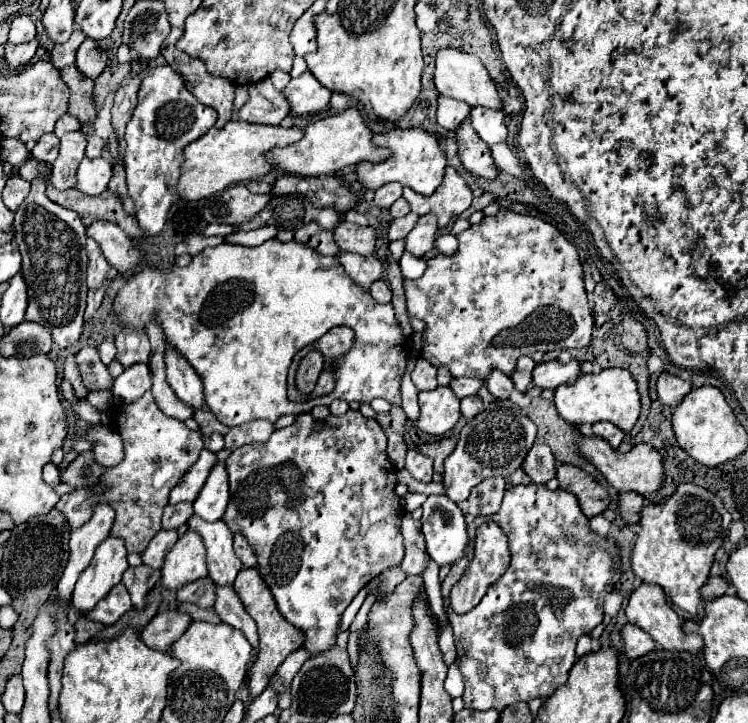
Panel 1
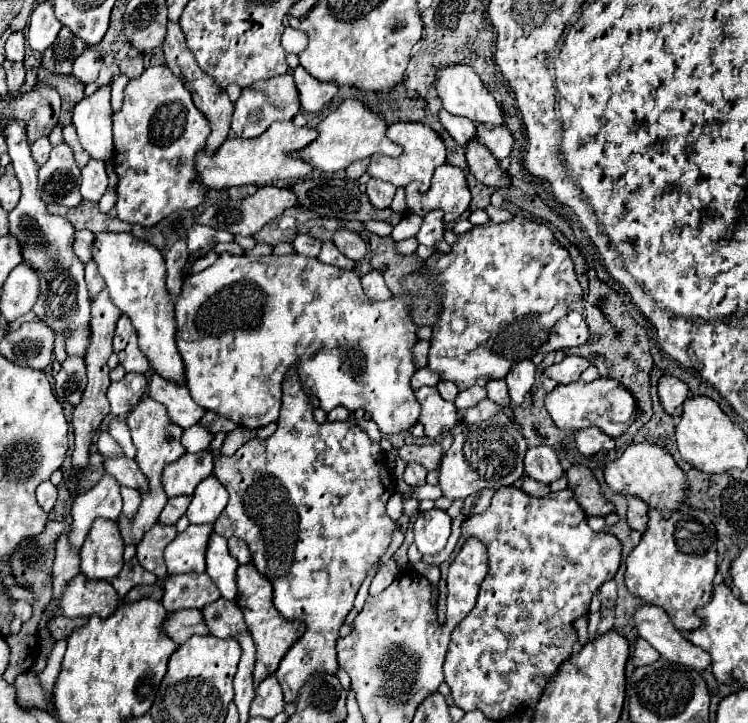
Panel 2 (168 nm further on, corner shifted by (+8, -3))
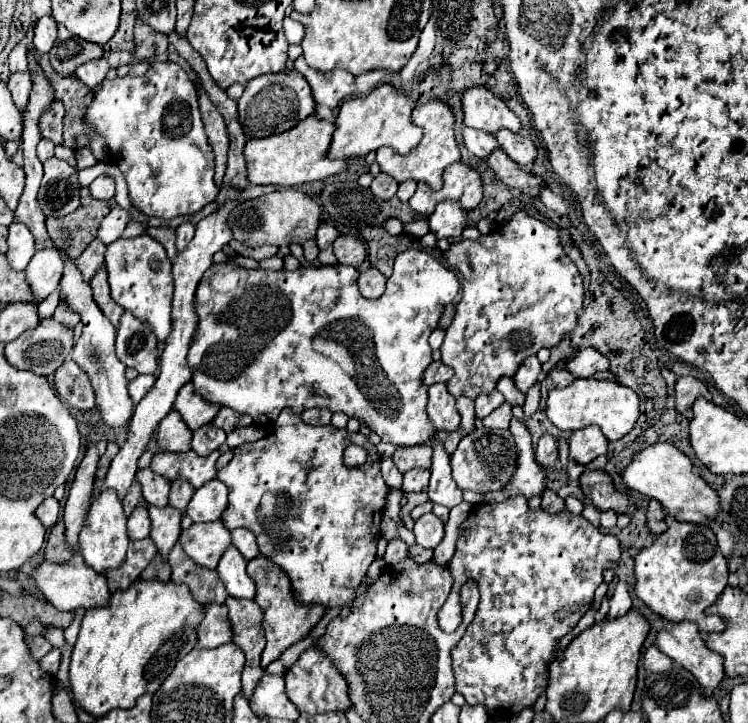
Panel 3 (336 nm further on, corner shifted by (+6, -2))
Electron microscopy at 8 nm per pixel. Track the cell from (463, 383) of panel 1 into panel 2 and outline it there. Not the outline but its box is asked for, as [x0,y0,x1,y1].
[455,386,487,410]

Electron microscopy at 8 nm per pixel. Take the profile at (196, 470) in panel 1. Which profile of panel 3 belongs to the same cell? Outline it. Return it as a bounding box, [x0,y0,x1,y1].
[151,451,219,489]

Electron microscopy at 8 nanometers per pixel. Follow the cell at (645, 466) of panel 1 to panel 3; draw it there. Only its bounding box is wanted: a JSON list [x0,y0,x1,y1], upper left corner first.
[623,443,721,525]

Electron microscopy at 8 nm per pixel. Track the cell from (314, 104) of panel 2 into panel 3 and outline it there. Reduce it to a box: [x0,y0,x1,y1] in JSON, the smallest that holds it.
[295,57,355,109]

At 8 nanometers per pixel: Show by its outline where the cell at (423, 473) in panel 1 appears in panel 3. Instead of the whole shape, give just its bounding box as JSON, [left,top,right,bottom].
[403,469,429,493]

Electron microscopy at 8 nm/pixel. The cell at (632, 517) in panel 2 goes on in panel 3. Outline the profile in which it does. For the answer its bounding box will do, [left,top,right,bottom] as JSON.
[647,501,667,535]

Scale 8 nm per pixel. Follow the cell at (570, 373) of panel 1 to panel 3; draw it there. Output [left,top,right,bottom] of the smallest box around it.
[565,349,607,377]

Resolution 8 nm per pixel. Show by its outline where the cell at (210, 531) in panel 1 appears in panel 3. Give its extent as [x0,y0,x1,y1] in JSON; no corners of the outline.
[217,547,257,599]

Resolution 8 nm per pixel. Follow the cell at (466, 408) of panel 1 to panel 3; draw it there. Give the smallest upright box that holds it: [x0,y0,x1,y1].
[483,403,511,429]

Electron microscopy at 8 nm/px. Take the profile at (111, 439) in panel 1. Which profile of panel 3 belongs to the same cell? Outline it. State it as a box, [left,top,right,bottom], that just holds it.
[137,469,169,507]

